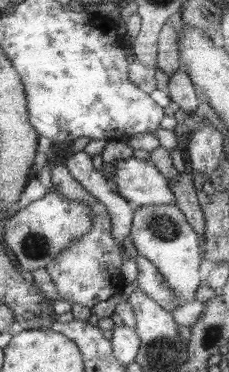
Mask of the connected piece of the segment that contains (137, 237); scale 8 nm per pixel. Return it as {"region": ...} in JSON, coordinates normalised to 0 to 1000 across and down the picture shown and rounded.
{"region":[[[686,546],[594,556],[568,640],[603,683],[651,694],[716,750],[738,758],[742,777],[769,796],[760,815],[773,823],[860,804],[860,777],[895,763],[895,750],[878,750],[878,734],[869,734],[891,699],[891,675],[878,669],[882,634],[817,594],[782,551]]]}

